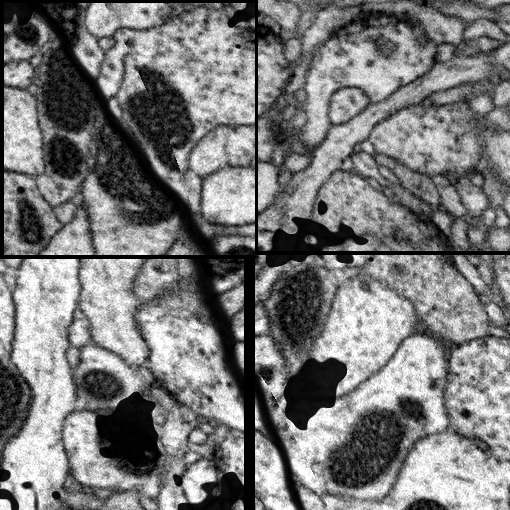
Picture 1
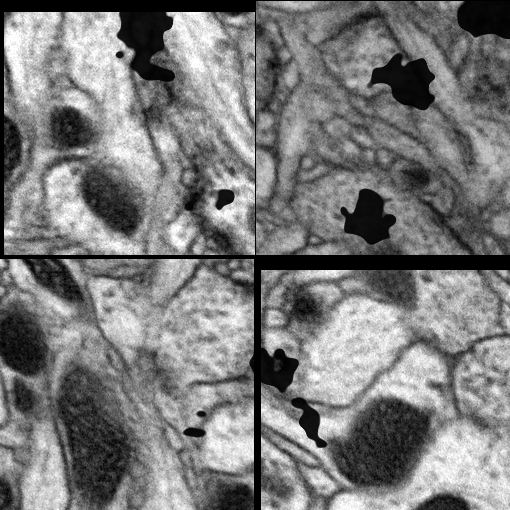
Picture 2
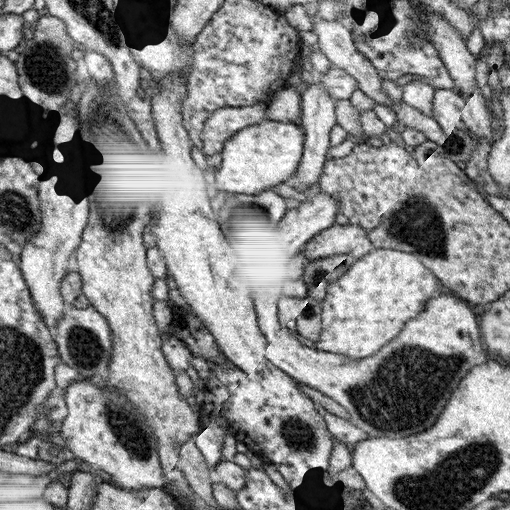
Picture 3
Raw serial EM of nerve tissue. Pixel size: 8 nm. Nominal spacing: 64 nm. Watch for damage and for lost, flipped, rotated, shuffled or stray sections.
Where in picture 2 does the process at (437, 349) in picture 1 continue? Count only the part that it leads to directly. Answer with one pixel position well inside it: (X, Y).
(376, 446)

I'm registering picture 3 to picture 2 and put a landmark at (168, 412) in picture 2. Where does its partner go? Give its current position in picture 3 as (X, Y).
(196, 133)

